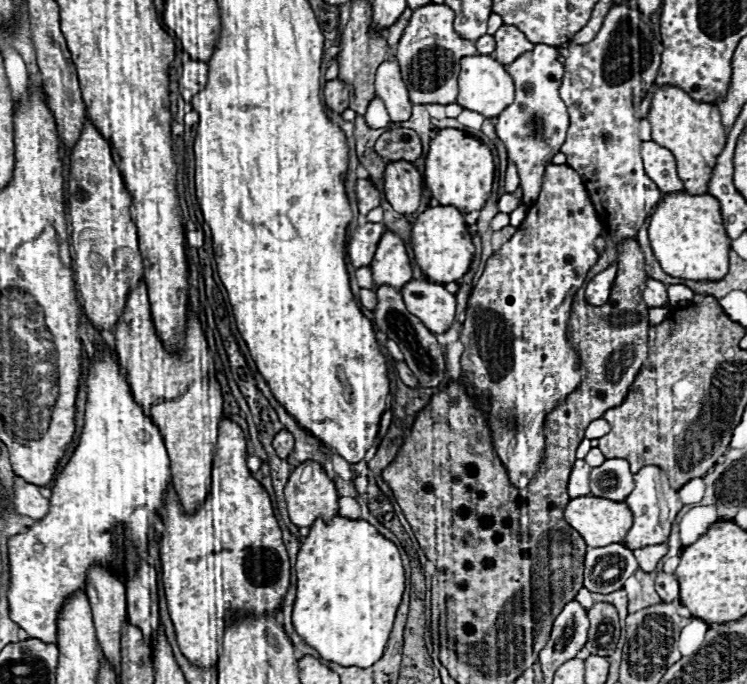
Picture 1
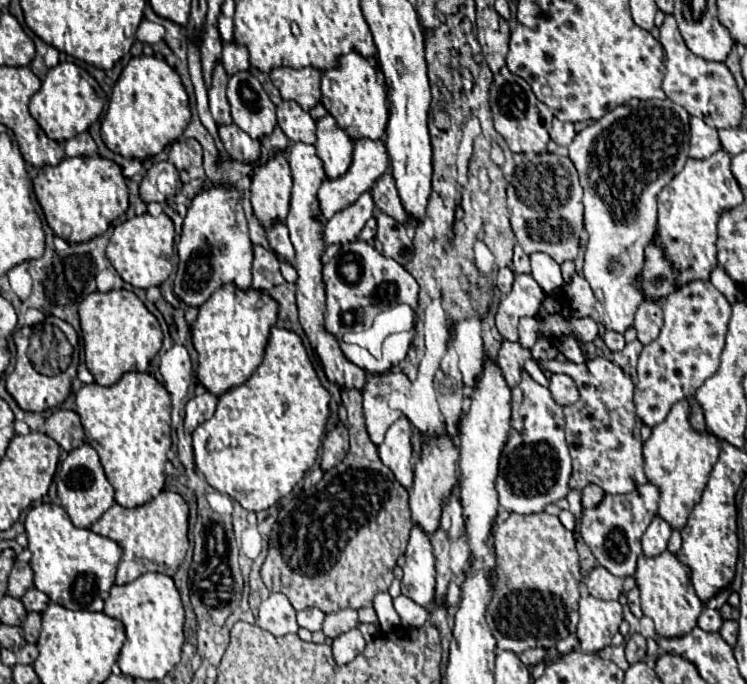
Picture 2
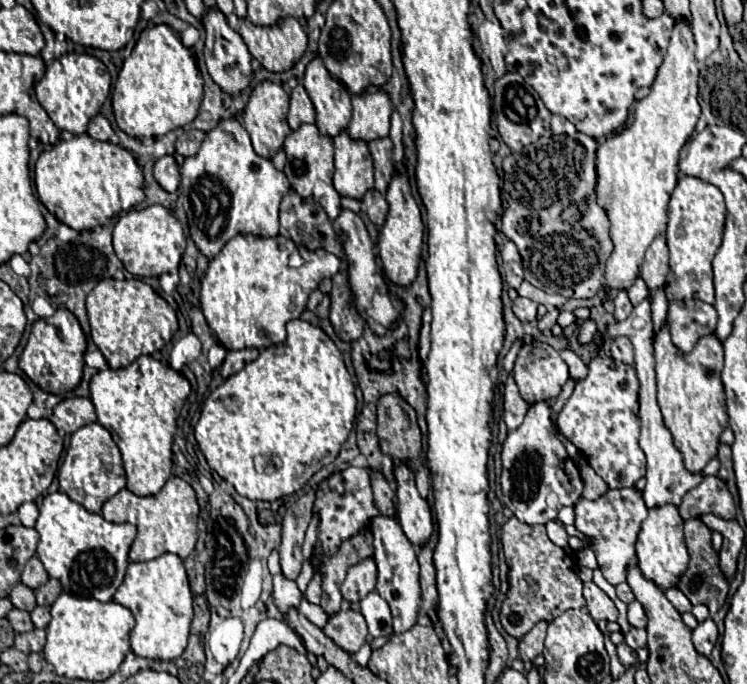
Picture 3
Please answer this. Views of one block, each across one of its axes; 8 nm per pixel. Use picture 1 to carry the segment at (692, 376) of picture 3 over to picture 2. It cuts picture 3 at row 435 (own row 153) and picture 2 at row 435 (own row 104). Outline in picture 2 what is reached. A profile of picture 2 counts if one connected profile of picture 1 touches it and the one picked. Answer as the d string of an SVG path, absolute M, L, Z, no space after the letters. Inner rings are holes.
M676 402L664 422L652 428L652 436L644 442L644 470L650 482L660 488L658 516L666 518L672 528L682 530L690 510L698 504L706 488L710 470L720 454L720 440L712 432L698 432L690 424L690 402Z

